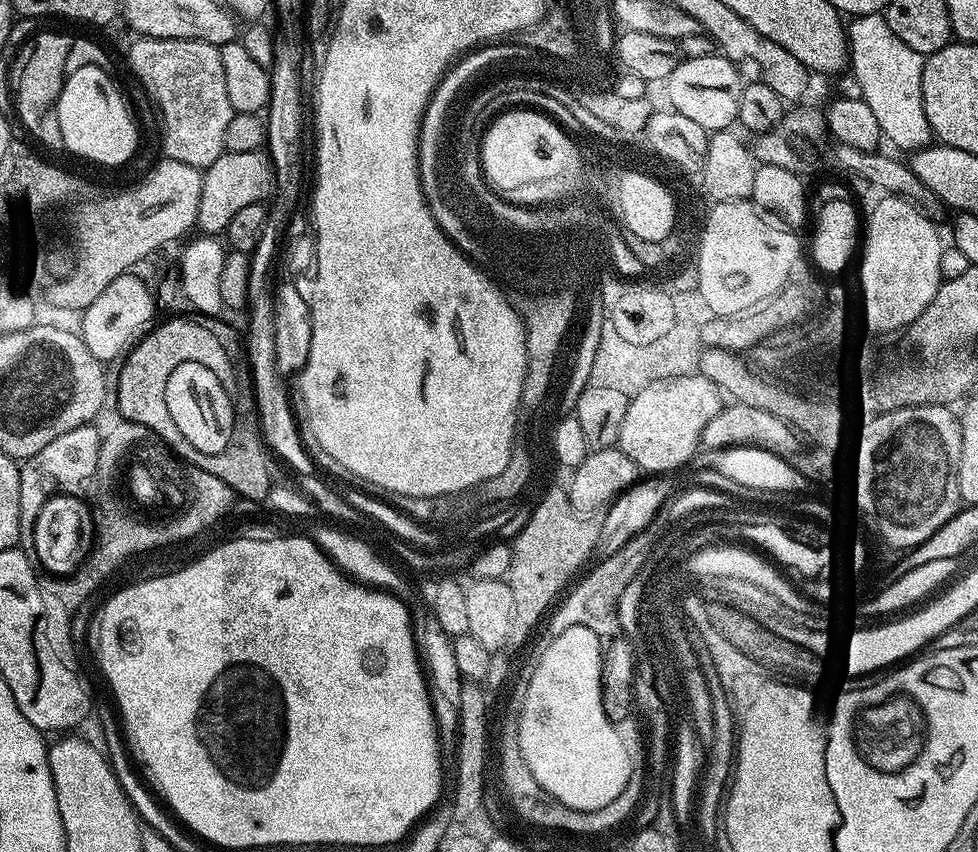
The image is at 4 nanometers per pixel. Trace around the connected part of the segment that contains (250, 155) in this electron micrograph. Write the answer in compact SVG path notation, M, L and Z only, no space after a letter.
M225 151L210 167L203 169L202 198L198 206L196 222L204 234L220 234L227 229L230 218L238 210L251 204L269 199L273 191L272 161L263 151L230 152Z

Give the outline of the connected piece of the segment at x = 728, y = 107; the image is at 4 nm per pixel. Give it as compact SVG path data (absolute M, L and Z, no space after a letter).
M719 54L692 56L689 60L682 60L673 67L666 81L668 100L672 103L669 105L675 111L686 114L686 118L698 122L698 126L708 129L709 133L731 129L737 123L742 87L740 72L736 69L739 67Z

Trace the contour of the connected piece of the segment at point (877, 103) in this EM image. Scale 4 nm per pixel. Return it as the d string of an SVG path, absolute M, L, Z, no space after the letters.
M881 13L866 14L849 19L846 24L848 37L848 53L850 55L850 72L853 72L854 82L861 87L862 98L870 110L874 110L874 118L878 118L881 137L888 140L896 148L905 148L908 154L918 148L927 148L933 143L932 127L926 118L924 99L922 98L922 70L925 57L918 50L910 50L894 30L884 21Z

